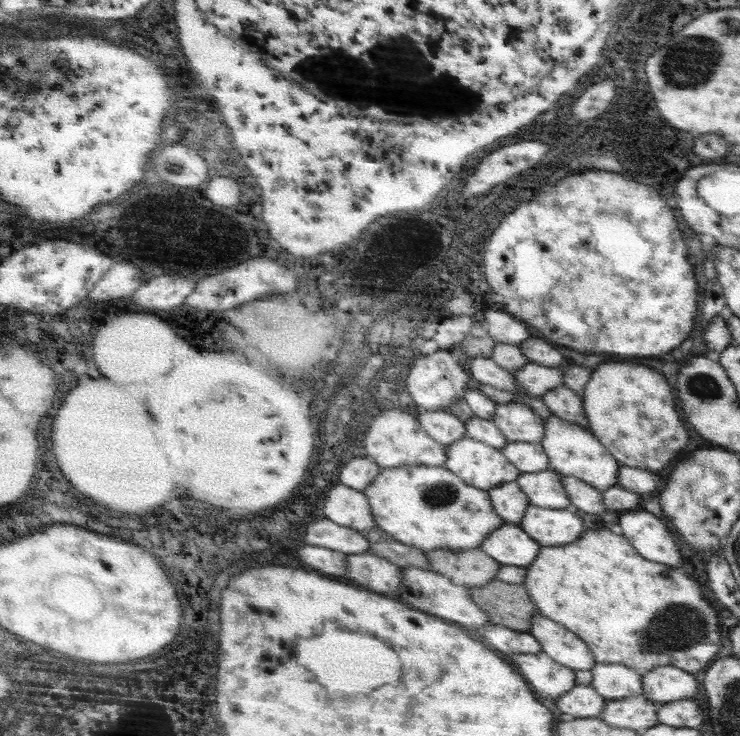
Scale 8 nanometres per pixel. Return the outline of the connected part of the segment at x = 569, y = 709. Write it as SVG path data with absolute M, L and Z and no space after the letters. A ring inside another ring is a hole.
M575 684L571 690L555 698L555 706L565 718L597 718L603 712L605 700L585 684Z

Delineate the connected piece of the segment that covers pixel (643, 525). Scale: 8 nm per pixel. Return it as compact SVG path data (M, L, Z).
M643 510L625 512L619 516L617 526L639 556L671 568L681 566L677 536L653 514Z

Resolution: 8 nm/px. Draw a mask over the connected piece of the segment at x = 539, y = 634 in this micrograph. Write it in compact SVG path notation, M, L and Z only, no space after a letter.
M539 612L531 616L531 628L527 630L527 634L531 634L539 642L543 654L559 662L561 666L571 668L573 672L589 672L595 666L595 658L585 642L581 642L571 630L565 630L561 624L549 620Z

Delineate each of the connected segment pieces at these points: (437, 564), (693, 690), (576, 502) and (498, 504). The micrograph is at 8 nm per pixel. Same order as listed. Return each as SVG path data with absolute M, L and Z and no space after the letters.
M427 550L423 552L429 562L429 570L445 576L449 582L465 588L481 588L495 578L499 562L489 558L483 550Z
M655 666L653 670L641 672L641 694L655 706L665 702L679 702L701 696L701 682L685 670L675 666Z
M555 474L555 476L557 476L557 480L561 480L561 488L563 488L567 500L571 502L569 504L571 510L581 510L587 514L605 512L605 506L599 500L599 492L593 490L587 482L573 478L573 476L561 476L561 474Z
M505 482L499 484L491 490L485 492L491 508L495 510L495 514L505 522L505 524L519 524L519 520L523 518L529 502L525 500L525 496L521 494L521 490L517 488L517 482Z

